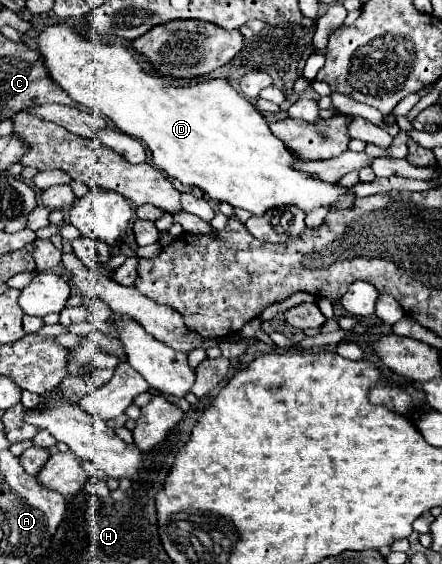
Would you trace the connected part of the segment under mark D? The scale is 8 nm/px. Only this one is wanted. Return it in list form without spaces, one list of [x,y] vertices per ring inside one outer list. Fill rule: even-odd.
[[[50,25],[46,27],[40,37],[38,37],[38,47],[40,47],[40,53],[44,55],[46,59],[46,65],[48,65],[48,73],[50,77],[74,99],[74,101],[80,105],[87,107],[90,112],[98,113],[100,115],[106,115],[108,119],[114,121],[114,125],[124,131],[126,135],[134,137],[134,139],[140,139],[150,151],[152,151],[152,163],[162,169],[168,177],[172,179],[178,179],[182,185],[190,185],[190,187],[200,187],[214,203],[230,203],[232,207],[240,207],[240,209],[246,209],[250,211],[252,215],[262,215],[266,213],[268,209],[272,207],[284,207],[284,205],[294,205],[298,209],[302,209],[304,213],[310,213],[314,209],[320,209],[320,207],[326,207],[328,211],[336,211],[336,209],[352,209],[354,201],[356,201],[356,195],[350,187],[344,187],[340,183],[326,183],[322,181],[320,177],[312,177],[308,173],[302,173],[298,169],[294,169],[296,163],[300,163],[298,155],[292,151],[292,149],[286,149],[286,145],[274,137],[274,133],[270,131],[270,125],[268,125],[268,119],[248,101],[244,99],[226,79],[210,79],[206,83],[199,82],[197,84],[189,84],[187,87],[174,87],[174,85],[166,85],[162,81],[162,77],[157,77],[157,75],[152,75],[151,73],[146,72],[143,67],[140,67],[138,61],[134,61],[134,57],[138,57],[130,47],[125,43],[125,40],[113,38],[113,37],[98,37],[94,33],[89,33],[89,39],[84,39],[80,37],[78,33],[74,33],[68,25]]]

